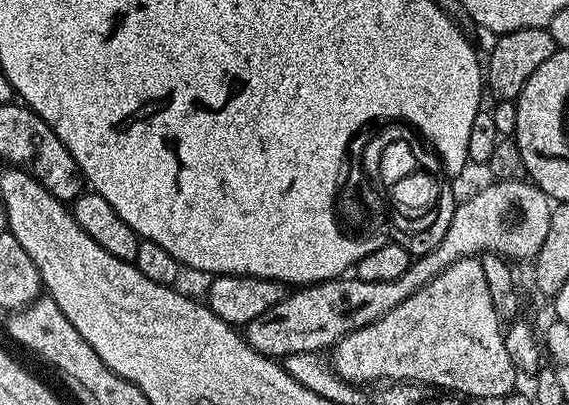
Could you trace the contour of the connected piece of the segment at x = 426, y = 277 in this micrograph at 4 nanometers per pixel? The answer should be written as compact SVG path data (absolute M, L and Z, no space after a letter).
M527 179L492 180L490 184L456 204L445 239L441 239L433 251L414 258L401 279L393 279L390 283L365 283L354 275L344 275L334 277L332 281L296 288L288 292L277 307L269 307L265 315L257 315L257 319L246 325L245 336L249 347L276 359L299 353L318 354L325 351L323 349L330 350L338 345L345 335L361 327L369 327L369 323L389 315L397 303L405 303L409 295L421 291L421 287L437 279L441 271L461 259L494 253L512 262L530 262L537 251L541 251L545 235L549 235L552 202Z

